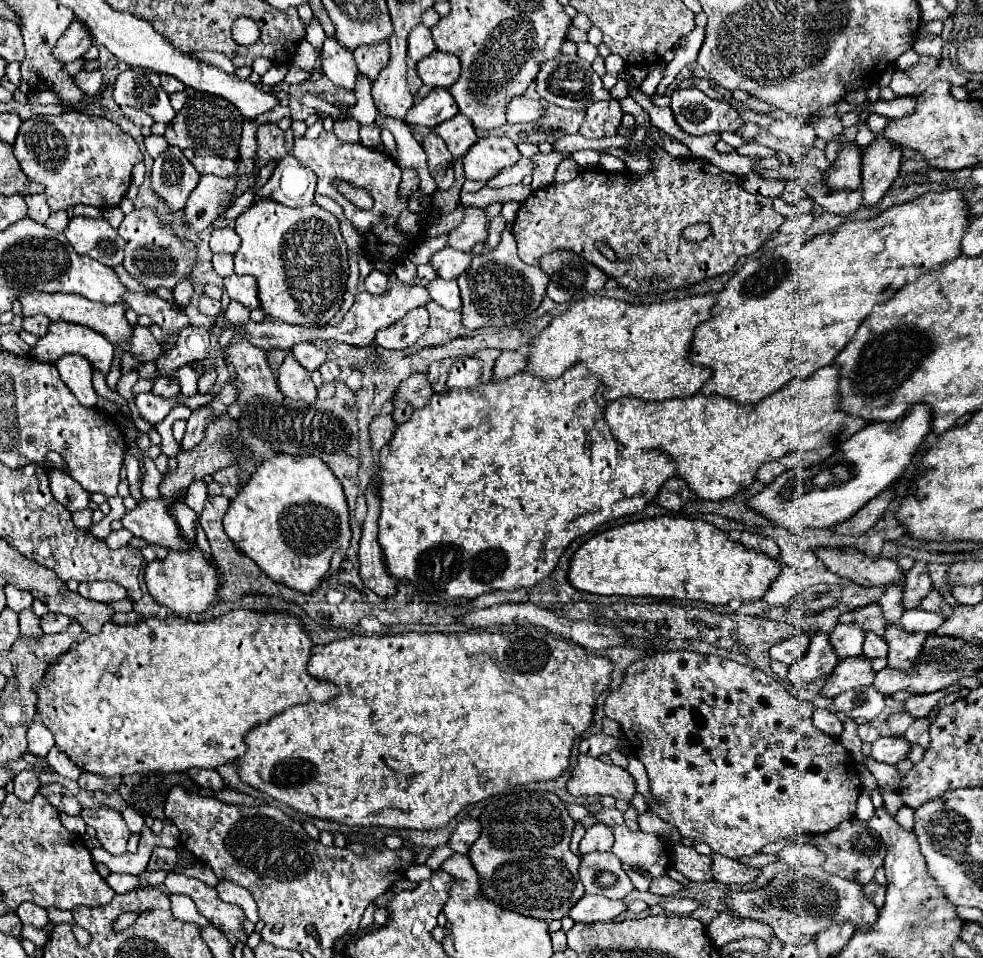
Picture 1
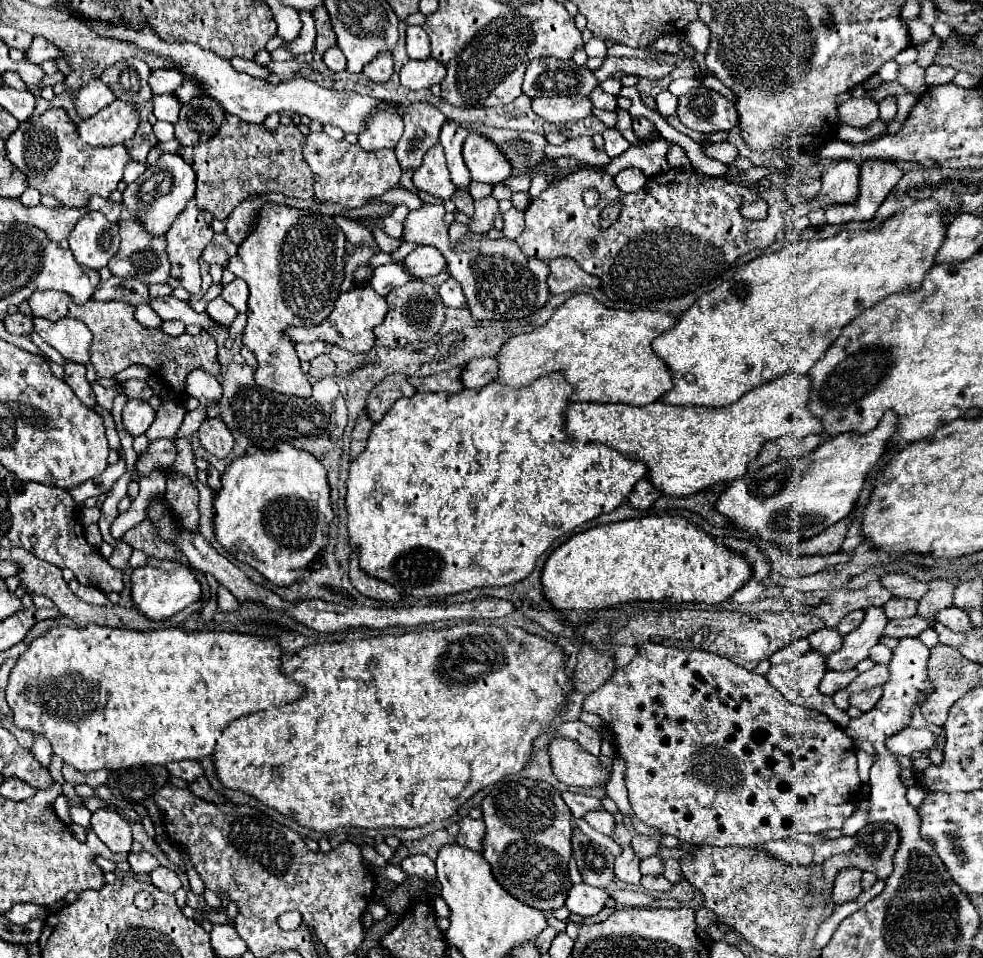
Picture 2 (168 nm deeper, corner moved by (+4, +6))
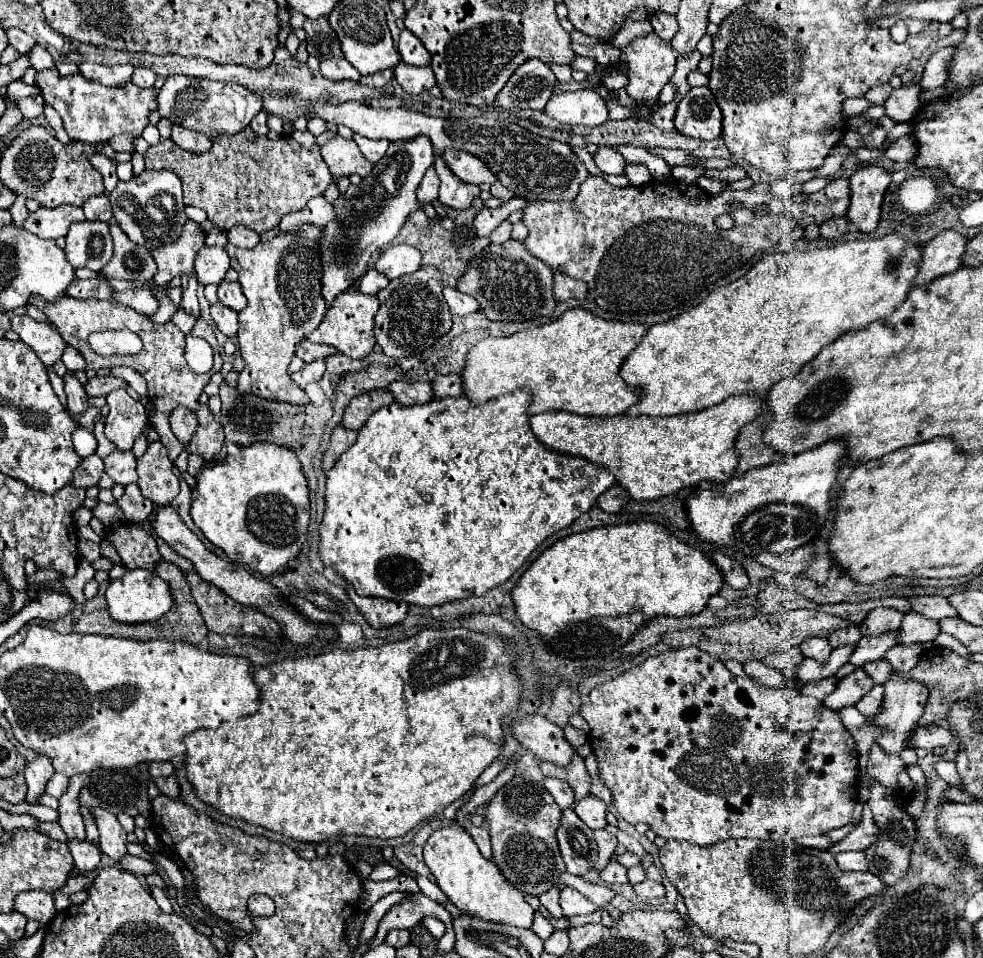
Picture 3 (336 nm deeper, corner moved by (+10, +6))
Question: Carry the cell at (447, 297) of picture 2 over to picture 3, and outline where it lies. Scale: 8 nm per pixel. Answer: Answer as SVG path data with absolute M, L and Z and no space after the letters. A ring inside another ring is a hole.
M445 287L443 297L445 297L445 301L447 301L453 315L469 315L469 313L479 311L477 299L473 299L467 293L461 293L461 291L453 289L453 287Z

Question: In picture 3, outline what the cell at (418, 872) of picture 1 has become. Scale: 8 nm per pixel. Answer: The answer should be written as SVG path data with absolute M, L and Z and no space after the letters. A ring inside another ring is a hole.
M415 877L415 881L417 881L421 893L425 893L429 899L433 899L433 901L437 901L437 903L441 903L441 905L447 903L445 893L441 893L441 889L439 889L433 881L429 881L427 877Z

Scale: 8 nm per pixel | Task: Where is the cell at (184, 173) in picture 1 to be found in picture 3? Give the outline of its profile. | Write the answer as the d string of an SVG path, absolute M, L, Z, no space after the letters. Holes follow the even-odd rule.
M143 171L139 177L133 177L125 183L119 181L109 193L109 201L113 207L113 217L123 233L133 243L143 245L149 251L175 243L181 237L183 225L187 221L181 197L181 181L171 171Z

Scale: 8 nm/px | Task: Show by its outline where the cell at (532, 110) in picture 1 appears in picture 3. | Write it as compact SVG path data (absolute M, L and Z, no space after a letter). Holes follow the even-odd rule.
M581 89L573 93L553 95L545 107L545 113L559 123L567 125L603 125L609 119L607 103L593 89Z

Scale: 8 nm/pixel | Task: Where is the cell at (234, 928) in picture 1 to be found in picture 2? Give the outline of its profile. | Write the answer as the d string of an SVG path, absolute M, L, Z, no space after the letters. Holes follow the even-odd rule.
M144 850L141 853L131 853L129 851L127 861L129 861L133 873L151 873L151 871L155 871L159 867L159 861L151 853Z

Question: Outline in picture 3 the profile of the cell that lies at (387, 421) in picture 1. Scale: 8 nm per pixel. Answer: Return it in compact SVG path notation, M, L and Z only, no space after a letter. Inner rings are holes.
M341 425L333 429L333 433L331 433L331 445L325 451L325 455L321 457L323 471L329 471L333 467L333 463L337 461L337 457L355 443L355 437L357 437L355 431L345 431Z

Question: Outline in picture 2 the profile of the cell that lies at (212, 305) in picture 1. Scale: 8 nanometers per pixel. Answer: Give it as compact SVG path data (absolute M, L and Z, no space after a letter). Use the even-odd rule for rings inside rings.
M217 297L217 299L209 301L205 311L209 313L211 319L215 319L215 321L217 321L219 325L223 325L223 327L231 327L231 323L233 323L233 319L235 319L235 315L237 315L237 311L235 311L223 297Z

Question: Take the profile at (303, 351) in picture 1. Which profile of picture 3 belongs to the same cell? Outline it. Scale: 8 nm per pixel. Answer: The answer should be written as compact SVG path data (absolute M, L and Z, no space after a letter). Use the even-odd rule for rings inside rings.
M305 341L301 343L301 347L297 347L297 357L303 359L305 363L311 363L311 361L317 361L317 359L325 359L329 355L335 355L337 351L329 345L317 345L317 343L311 343L311 341Z

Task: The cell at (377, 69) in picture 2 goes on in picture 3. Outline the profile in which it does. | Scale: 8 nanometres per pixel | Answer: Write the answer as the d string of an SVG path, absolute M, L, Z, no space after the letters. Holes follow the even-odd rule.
M385 69L385 71L377 71L373 75L367 75L367 77L361 77L361 85L369 85L369 87L383 87L387 85L389 81L393 79L393 71L391 69Z

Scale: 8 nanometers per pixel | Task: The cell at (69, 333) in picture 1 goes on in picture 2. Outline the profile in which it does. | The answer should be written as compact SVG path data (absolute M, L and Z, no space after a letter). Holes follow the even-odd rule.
M35 317L33 325L35 325L35 331L41 335L41 339L53 349L57 349L65 359L81 365L91 363L93 335L85 323L69 317L63 317L57 321Z

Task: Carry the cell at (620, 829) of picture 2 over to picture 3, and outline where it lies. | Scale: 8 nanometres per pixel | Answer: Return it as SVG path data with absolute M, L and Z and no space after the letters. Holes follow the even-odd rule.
M601 829L601 831L595 831L595 841L599 845L599 853L597 853L597 861L595 861L595 869L601 871L609 861L611 861L611 855L615 853L615 847L617 847L617 837L611 835L609 831Z

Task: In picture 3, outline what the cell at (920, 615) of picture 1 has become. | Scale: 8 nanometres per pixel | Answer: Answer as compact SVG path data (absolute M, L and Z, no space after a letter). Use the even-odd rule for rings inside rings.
M893 631L893 635L883 635L881 639L877 639L877 637L873 637L873 639L863 637L857 643L855 651L851 653L849 663L853 663L855 667L863 667L865 663L879 661L879 659L883 659L885 651L891 649L895 643L897 643L897 631Z

